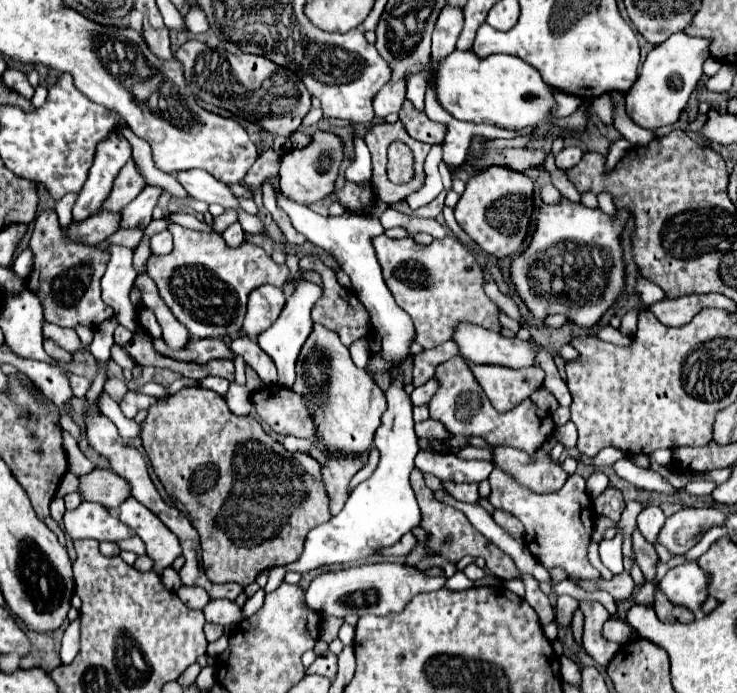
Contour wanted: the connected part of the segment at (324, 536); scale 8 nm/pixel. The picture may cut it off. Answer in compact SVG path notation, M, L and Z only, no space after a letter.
M398 375L390 389L386 391L388 409L382 417L382 425L374 433L374 447L380 449L380 465L370 475L370 479L362 481L352 495L348 497L344 509L332 517L330 521L314 527L307 534L304 543L304 553L292 565L274 567L269 570L268 583L270 592L282 583L287 571L308 573L320 565L340 565L348 561L358 561L374 555L382 547L394 545L404 533L418 527L420 509L410 487L410 471L414 469L414 457L420 451L418 437L414 433L412 405L406 401L406 391L402 383L402 375Z

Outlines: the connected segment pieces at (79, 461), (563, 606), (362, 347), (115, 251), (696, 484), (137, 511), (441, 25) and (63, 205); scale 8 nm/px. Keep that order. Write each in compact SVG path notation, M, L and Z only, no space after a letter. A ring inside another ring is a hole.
M62 429L62 439L64 439L64 449L68 451L68 471L76 473L76 475L84 475L88 473L88 469L94 469L94 463L90 463L78 449L78 443L74 441L74 437Z
M562 595L558 597L558 603L556 603L556 623L562 625L562 627L570 627L572 623L572 615L574 611L578 609L578 601L568 597L568 595Z
M363 337L356 341L356 345L352 345L352 347L350 347L350 353L352 353L352 361L354 361L360 369L364 369L364 367L366 367L366 363L368 363L368 357L370 357L368 339Z
M110 245L110 259L106 272L101 279L102 299L116 311L118 323L128 325L132 331L138 327L136 309L128 299L128 293L134 285L136 271L132 267L132 249L122 245Z
M692 481L686 485L686 491L690 495L710 495L714 489L716 489L716 485L708 483L708 481Z
M130 497L130 501L124 501L120 505L118 519L144 541L146 555L154 561L152 567L154 573L162 575L162 571L170 567L176 557L182 555L178 537L134 497Z
M446 3L438 15L436 29L432 35L432 59L438 61L456 49L456 41L462 33L462 27L464 27L462 7Z
M68 193L56 203L55 210L62 229L66 229L72 221L72 207L77 197L76 193Z

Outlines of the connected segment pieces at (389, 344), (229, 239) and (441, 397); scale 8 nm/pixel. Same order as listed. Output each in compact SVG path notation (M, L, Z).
M276 187L276 197L278 197L278 205L286 207L286 213L294 229L302 233L310 243L322 247L328 255L332 255L338 261L340 269L350 275L352 291L356 293L356 297L362 301L362 305L370 313L372 325L376 333L382 337L382 353L386 359L394 361L392 371L398 371L400 361L404 361L410 355L408 347L414 341L414 327L412 327L410 317L402 309L398 309L396 301L392 299L392 293L386 289L386 283L382 279L382 269L378 265L378 259L372 247L372 239L384 233L384 227L380 225L380 221L376 217L358 217L350 213L344 213L340 217L322 217L310 211L306 205L290 201L278 187Z
M234 223L234 225L230 225L224 233L222 233L222 239L224 239L224 243L228 245L228 247L240 247L242 245L242 241L244 241L244 231L242 231L242 227L238 225L238 223Z
M460 355L438 365L434 379L438 381L438 391L430 399L428 411L430 419L440 421L450 433L450 439L444 441L444 453L458 453L462 447L468 447L472 435L482 437L492 447L518 447L534 453L554 431L554 421L550 413L536 409L530 399L522 401L520 405L516 405L516 409L510 409L508 413L498 413L484 395L476 377L472 375L468 361Z

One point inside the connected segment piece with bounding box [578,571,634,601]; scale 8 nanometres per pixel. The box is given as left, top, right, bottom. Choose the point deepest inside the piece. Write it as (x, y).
(620, 587)

